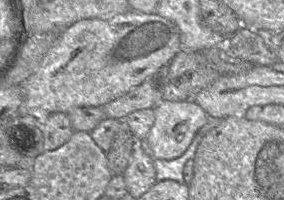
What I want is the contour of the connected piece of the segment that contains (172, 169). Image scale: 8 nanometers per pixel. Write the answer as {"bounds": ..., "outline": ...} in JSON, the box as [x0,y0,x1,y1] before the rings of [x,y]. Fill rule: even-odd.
{"bounds":[154,116,223,184],"outline":[[[208,116],[207,123],[197,132],[192,143],[185,153],[173,160],[155,159],[154,165],[156,169],[157,182],[164,180],[174,180],[180,184],[185,184],[183,178],[183,169],[186,162],[194,159],[196,150],[205,136],[205,134],[216,127],[223,118],[214,118]]]}

